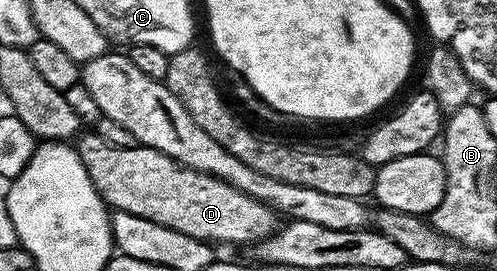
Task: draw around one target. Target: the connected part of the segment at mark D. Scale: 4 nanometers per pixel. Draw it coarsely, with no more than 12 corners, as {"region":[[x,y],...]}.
{"region":[[140,145],[75,150],[113,211],[252,245],[278,212]]}

